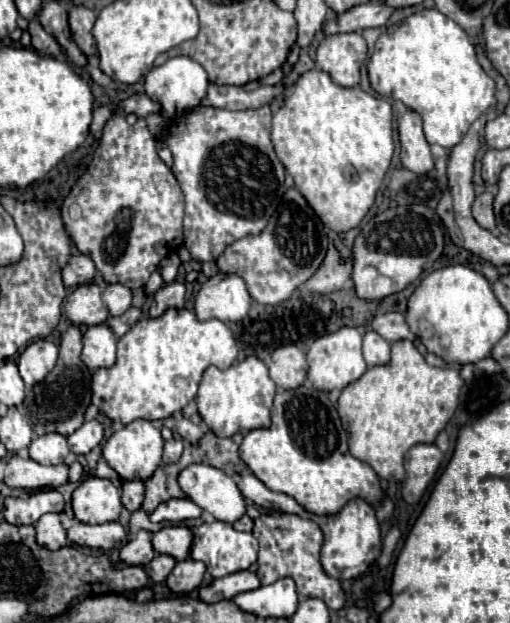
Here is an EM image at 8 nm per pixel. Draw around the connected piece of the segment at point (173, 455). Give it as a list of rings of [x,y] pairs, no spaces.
[[[172,438],[172,440],[168,440],[168,442],[166,442],[166,446],[164,446],[162,462],[164,462],[164,464],[178,462],[178,458],[182,456],[182,448],[184,448],[184,444],[182,444],[182,440],[180,440],[180,438]]]

